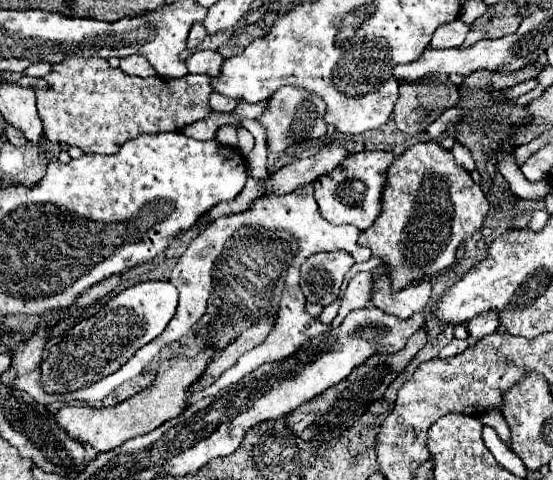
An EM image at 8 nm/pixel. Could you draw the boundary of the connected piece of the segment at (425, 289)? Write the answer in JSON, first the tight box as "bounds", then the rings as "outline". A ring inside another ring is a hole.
{"bounds":[373,278,431,320],"outline":[[[379,278],[373,284],[373,304],[387,314],[393,314],[401,320],[411,318],[417,312],[423,312],[431,300],[431,284],[421,282],[407,286],[399,292],[389,290],[387,278]]]}

